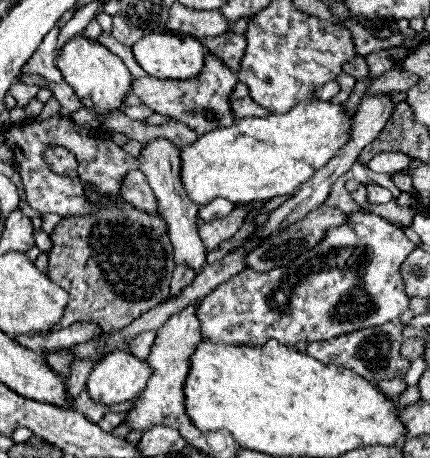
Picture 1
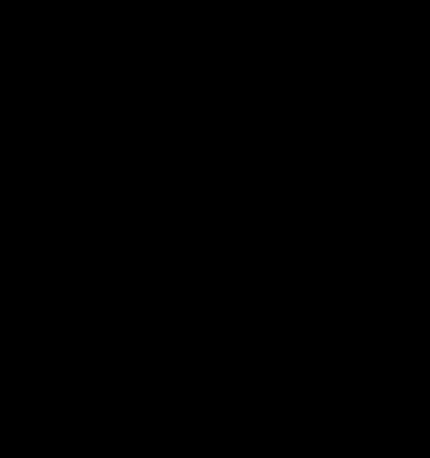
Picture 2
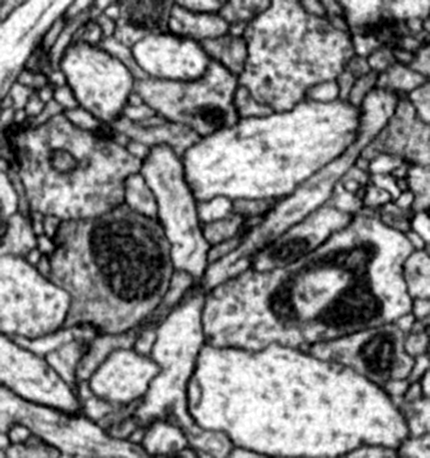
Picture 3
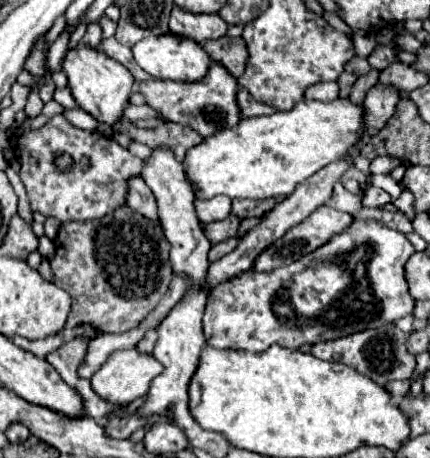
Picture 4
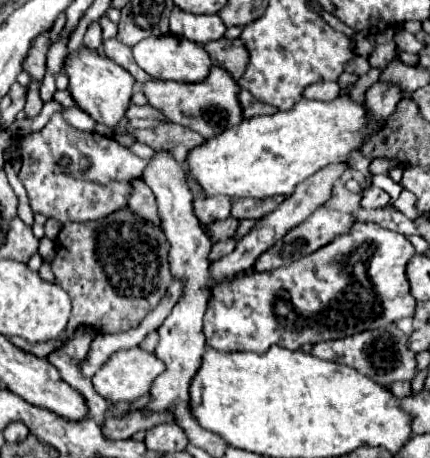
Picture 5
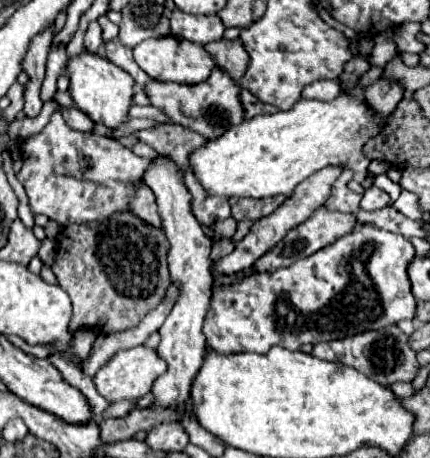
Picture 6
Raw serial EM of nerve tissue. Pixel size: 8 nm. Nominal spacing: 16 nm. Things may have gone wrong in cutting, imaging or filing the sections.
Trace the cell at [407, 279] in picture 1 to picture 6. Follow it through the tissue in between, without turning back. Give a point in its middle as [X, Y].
[429, 283]

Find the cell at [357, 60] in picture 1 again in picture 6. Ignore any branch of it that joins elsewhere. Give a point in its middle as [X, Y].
[359, 65]

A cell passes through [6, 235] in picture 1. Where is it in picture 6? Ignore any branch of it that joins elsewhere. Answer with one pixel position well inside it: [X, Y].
[23, 246]

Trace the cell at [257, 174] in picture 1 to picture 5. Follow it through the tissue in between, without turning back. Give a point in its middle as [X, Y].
[267, 156]

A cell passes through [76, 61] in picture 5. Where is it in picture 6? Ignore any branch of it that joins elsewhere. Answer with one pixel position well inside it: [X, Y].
[104, 91]

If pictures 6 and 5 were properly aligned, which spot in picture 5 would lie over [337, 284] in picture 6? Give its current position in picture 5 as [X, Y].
[337, 284]

